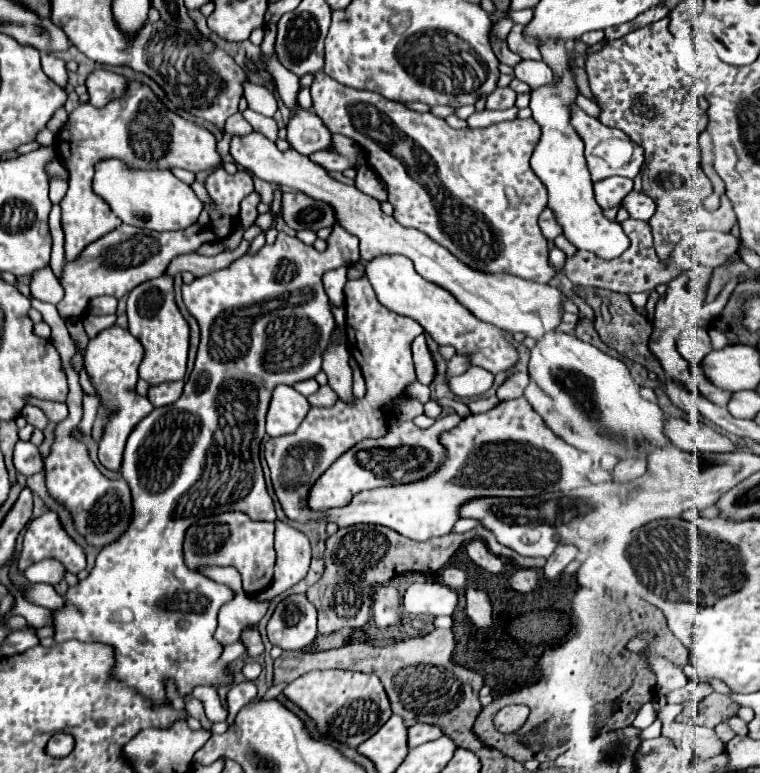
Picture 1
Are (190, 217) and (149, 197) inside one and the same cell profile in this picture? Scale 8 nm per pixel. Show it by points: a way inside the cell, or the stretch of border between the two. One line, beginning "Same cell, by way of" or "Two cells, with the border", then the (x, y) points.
Same cell, by way of (169, 208)

